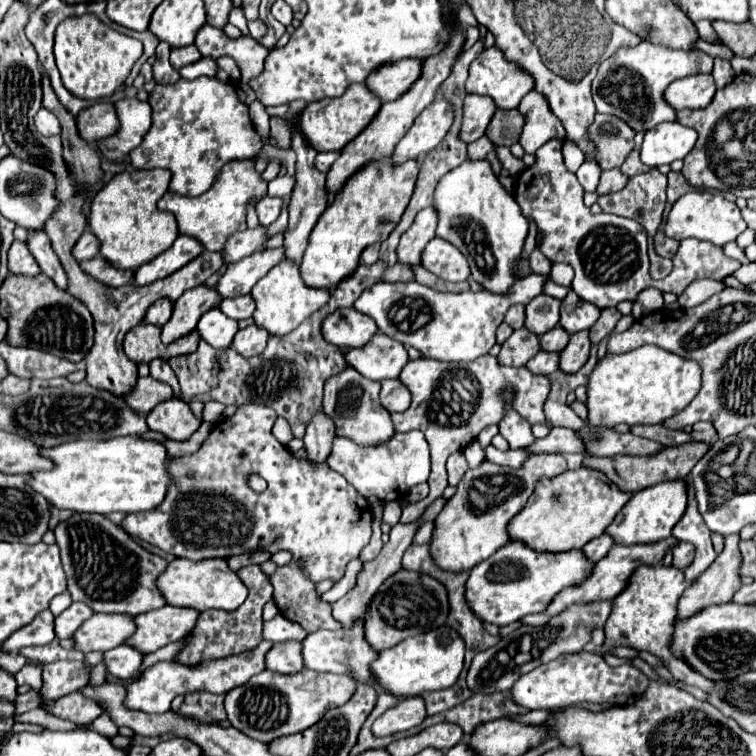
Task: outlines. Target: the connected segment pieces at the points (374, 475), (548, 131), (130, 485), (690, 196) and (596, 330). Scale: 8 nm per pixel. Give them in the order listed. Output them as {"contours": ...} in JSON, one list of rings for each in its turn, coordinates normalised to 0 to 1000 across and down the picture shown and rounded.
{"contours":[[[[537,570],[537,573],[521,573],[511,586],[484,591],[474,589],[471,583],[460,578],[444,578],[439,599],[431,610],[442,623],[455,628],[455,634],[479,655],[489,657],[497,655],[505,663],[529,660],[540,652],[542,644],[566,636],[569,628],[569,602],[566,602],[566,586],[561,581],[561,573],[556,570]]],[[[709,118],[690,131],[685,144],[696,152],[696,165],[688,179],[688,192],[696,202],[706,202],[730,181],[746,184],[746,168],[741,165],[741,157],[728,147],[722,128],[714,128]]],[[[180,575],[151,578],[143,583],[90,583],[74,594],[58,594],[58,602],[74,610],[74,620],[42,626],[40,642],[77,673],[132,681],[151,676],[201,676],[217,663],[220,649],[228,642],[228,628],[222,623],[228,604],[220,591]]],[[[913,253],[905,261],[899,261],[892,274],[884,282],[881,290],[881,311],[892,313],[897,319],[918,313],[926,319],[937,319],[942,324],[955,327],[963,319],[971,319],[981,306],[987,303],[987,292],[981,290],[981,282],[974,269],[960,266],[955,258],[944,258],[937,253]]],[[[815,406],[796,409],[794,422],[791,422],[791,425],[783,430],[783,435],[780,435],[780,448],[783,448],[783,454],[794,454],[794,451],[812,435],[812,430],[817,427],[820,419],[823,419],[823,417],[820,417],[820,411],[817,411]]]]}

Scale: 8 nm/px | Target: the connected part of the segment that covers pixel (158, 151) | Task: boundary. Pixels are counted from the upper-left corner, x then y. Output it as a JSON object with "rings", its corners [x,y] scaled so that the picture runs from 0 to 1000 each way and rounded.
{"rings":[[[262,102],[257,107],[238,104],[230,112],[206,112],[206,118],[198,123],[196,131],[201,142],[201,155],[204,163],[198,173],[190,179],[190,187],[172,200],[172,218],[177,224],[222,224],[228,226],[228,239],[222,245],[222,253],[246,258],[246,261],[259,261],[267,258],[270,253],[278,250],[278,245],[286,237],[286,229],[291,226],[294,218],[304,213],[320,213],[320,210],[333,210],[344,202],[347,197],[347,184],[339,176],[331,155],[328,155],[328,142],[315,134],[310,112],[304,110],[291,110],[280,102]]]}

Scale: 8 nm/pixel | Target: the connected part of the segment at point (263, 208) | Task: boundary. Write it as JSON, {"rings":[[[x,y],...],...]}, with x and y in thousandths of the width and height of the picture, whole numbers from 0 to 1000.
{"rings":[[[368,261],[344,263],[339,271],[339,282],[341,282],[344,295],[357,298],[370,284],[370,274],[373,274],[373,263],[368,263]]]}

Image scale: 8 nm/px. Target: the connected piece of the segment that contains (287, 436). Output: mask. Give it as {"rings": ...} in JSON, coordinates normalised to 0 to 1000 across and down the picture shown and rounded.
{"rings":[[[368,552],[368,554],[365,554],[360,573],[362,573],[362,578],[365,578],[373,589],[381,589],[381,586],[386,583],[386,578],[389,578],[389,575],[386,575],[386,570],[384,570],[381,557],[376,557],[376,552]]]}

